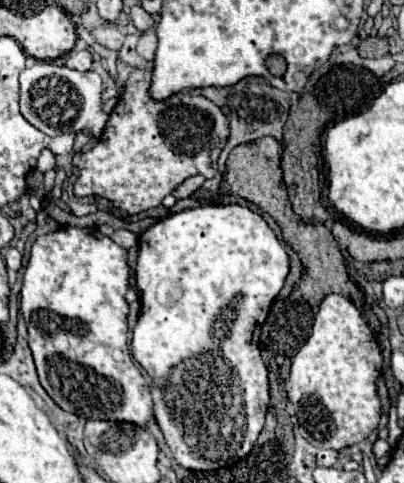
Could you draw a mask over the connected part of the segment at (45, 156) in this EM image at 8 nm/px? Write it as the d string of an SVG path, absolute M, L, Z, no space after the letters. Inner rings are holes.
M44 149L44 151L40 153L40 157L38 157L36 169L38 169L40 173L46 173L46 171L52 171L54 165L56 165L56 157L54 157L48 149Z

